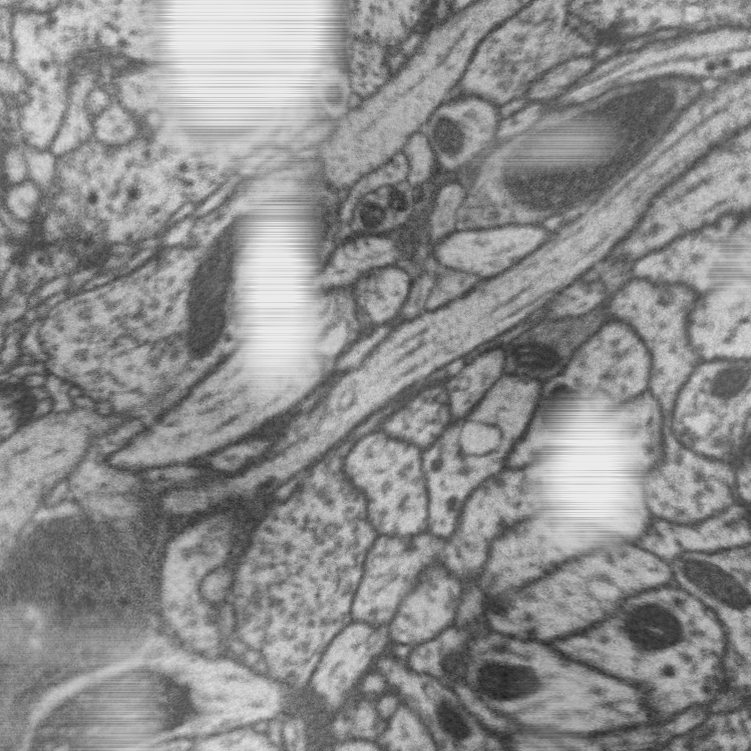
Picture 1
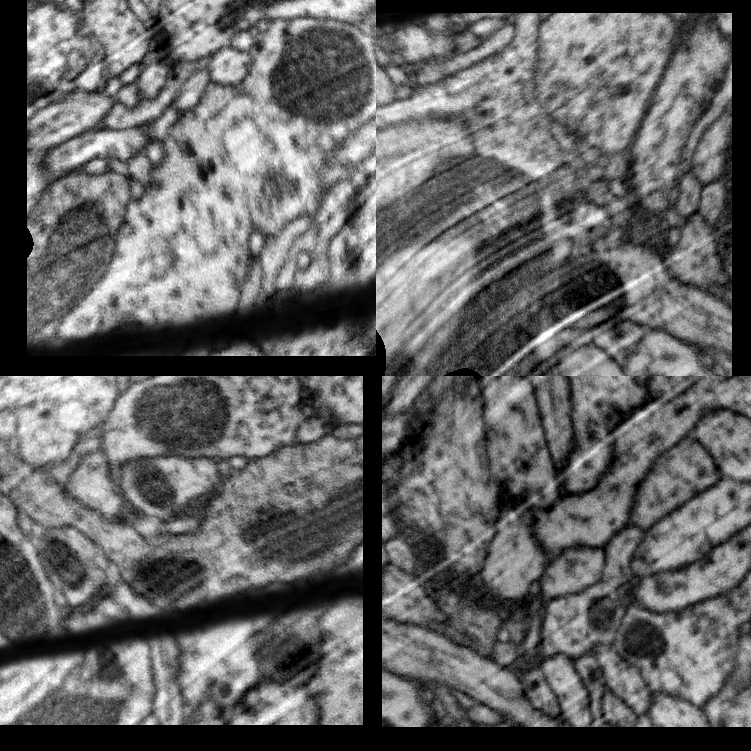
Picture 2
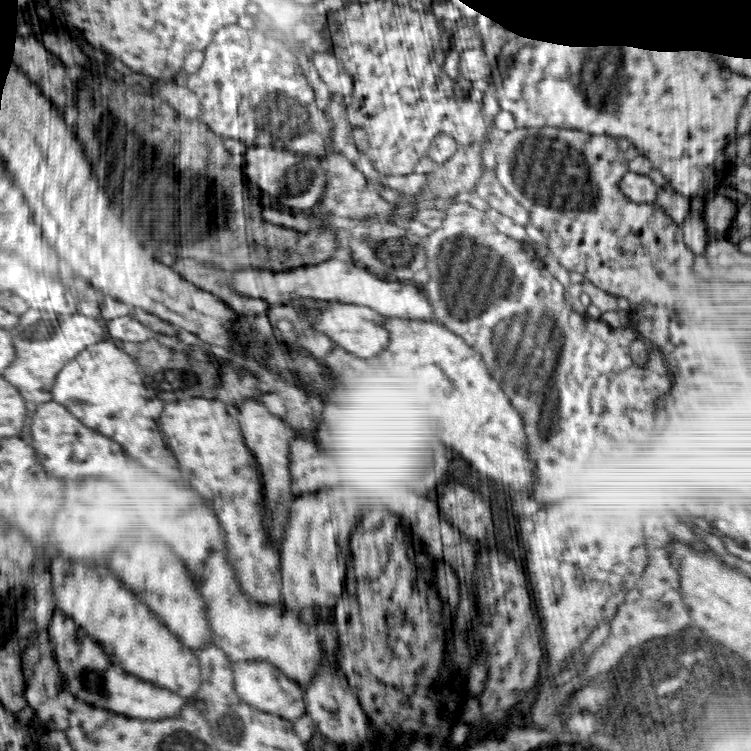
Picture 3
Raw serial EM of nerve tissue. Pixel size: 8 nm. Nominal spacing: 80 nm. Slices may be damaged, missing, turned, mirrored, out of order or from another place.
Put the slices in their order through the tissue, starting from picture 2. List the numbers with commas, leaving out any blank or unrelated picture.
2, 3, 1

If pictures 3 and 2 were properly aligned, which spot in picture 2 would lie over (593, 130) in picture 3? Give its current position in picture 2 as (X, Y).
(290, 14)

